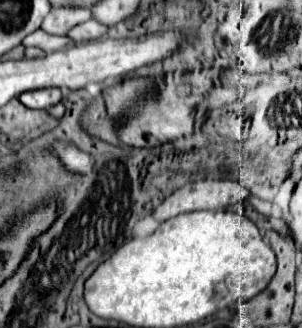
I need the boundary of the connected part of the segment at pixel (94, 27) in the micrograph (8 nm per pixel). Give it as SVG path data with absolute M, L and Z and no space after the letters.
M90 18L90 20L86 20L86 22L78 24L78 26L74 26L66 36L68 36L70 40L74 40L74 42L82 42L82 40L96 40L96 38L104 36L104 34L106 34L106 30L108 30L108 26L104 26L104 24L96 22L94 18Z

